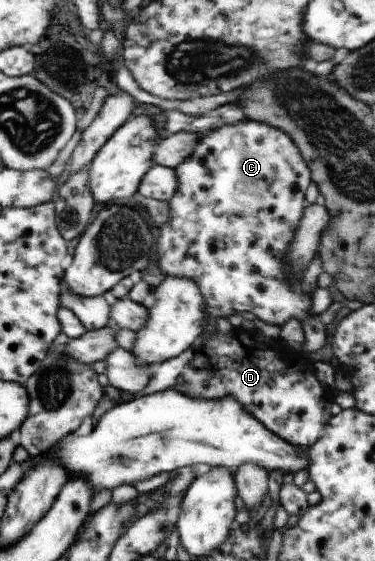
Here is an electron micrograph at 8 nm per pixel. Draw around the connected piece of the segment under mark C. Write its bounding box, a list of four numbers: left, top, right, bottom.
[156,120,327,361]

